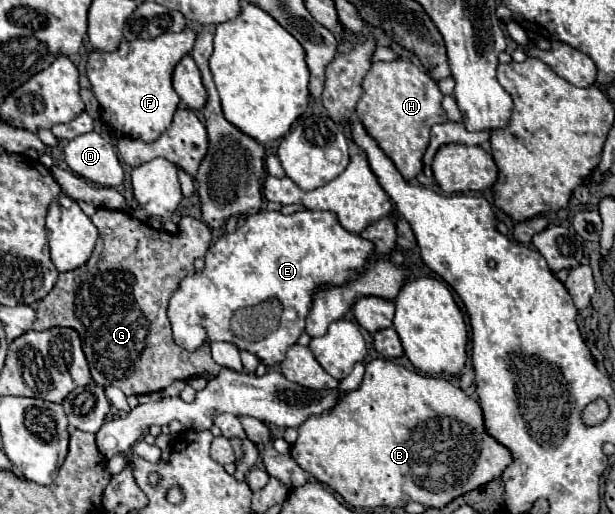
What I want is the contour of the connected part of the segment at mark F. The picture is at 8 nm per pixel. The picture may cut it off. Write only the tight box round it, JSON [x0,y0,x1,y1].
[87,27,197,143]

